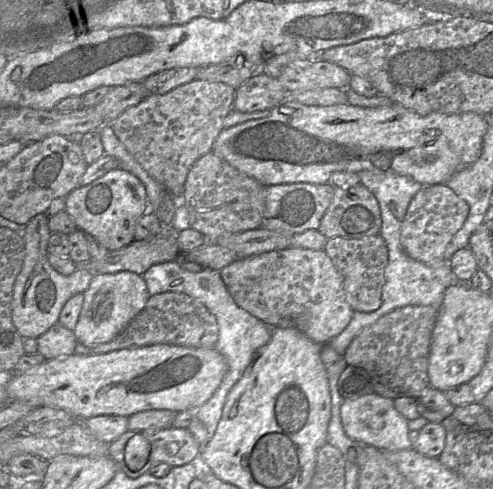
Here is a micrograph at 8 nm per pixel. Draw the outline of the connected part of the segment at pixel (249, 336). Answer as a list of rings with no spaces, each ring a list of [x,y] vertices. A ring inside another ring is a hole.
[[[173,261],[151,266],[143,274],[143,279],[150,296],[166,292],[185,294],[203,304],[216,319],[218,338],[214,349],[224,357],[227,371],[210,399],[194,410],[194,417],[206,428],[207,441],[209,441],[216,431],[230,389],[241,378],[254,354],[269,341],[270,331],[258,327],[238,309],[218,270],[203,268],[198,273],[192,273],[183,269],[181,262]]]

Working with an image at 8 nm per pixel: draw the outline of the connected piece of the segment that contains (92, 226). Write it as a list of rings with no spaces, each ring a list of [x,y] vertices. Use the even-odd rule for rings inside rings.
[[[122,168],[113,169],[70,192],[66,196],[65,211],[71,216],[77,229],[93,236],[108,251],[116,251],[135,240],[136,223],[148,211],[146,188],[133,173]]]

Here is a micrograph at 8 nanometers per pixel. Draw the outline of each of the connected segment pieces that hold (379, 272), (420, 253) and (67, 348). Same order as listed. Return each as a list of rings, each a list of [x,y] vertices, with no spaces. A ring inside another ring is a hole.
[[[379,235],[362,238],[335,236],[327,239],[324,251],[342,275],[346,300],[353,311],[371,312],[381,305],[385,268],[388,263],[388,248]]]
[[[445,183],[423,185],[422,188],[411,199],[409,206],[407,208],[407,212],[405,214],[405,217],[401,223],[400,243],[401,243],[403,250],[412,259],[415,259],[415,260],[418,260],[418,261],[421,261],[421,262],[427,263],[427,264],[441,264],[441,263],[444,263],[444,261],[449,261],[449,260],[445,260],[445,258],[444,258],[445,249],[446,249],[448,243],[451,241],[451,239],[455,235],[455,233],[462,227],[463,223],[465,222],[465,220],[467,218],[468,212],[469,212],[469,205],[464,200],[459,198],[454,193],[454,191],[451,188],[449,188]]]
[[[59,323],[50,327],[37,339],[38,353],[46,360],[52,360],[74,354],[77,339],[73,331]]]

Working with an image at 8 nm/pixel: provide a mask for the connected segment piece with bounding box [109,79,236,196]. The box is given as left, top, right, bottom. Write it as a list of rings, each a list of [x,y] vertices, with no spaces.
[[[195,79],[165,94],[149,95],[109,123],[119,140],[148,174],[172,195],[182,196],[191,168],[212,151],[217,137],[224,129],[224,120],[233,110],[235,93],[236,89],[224,83]]]

